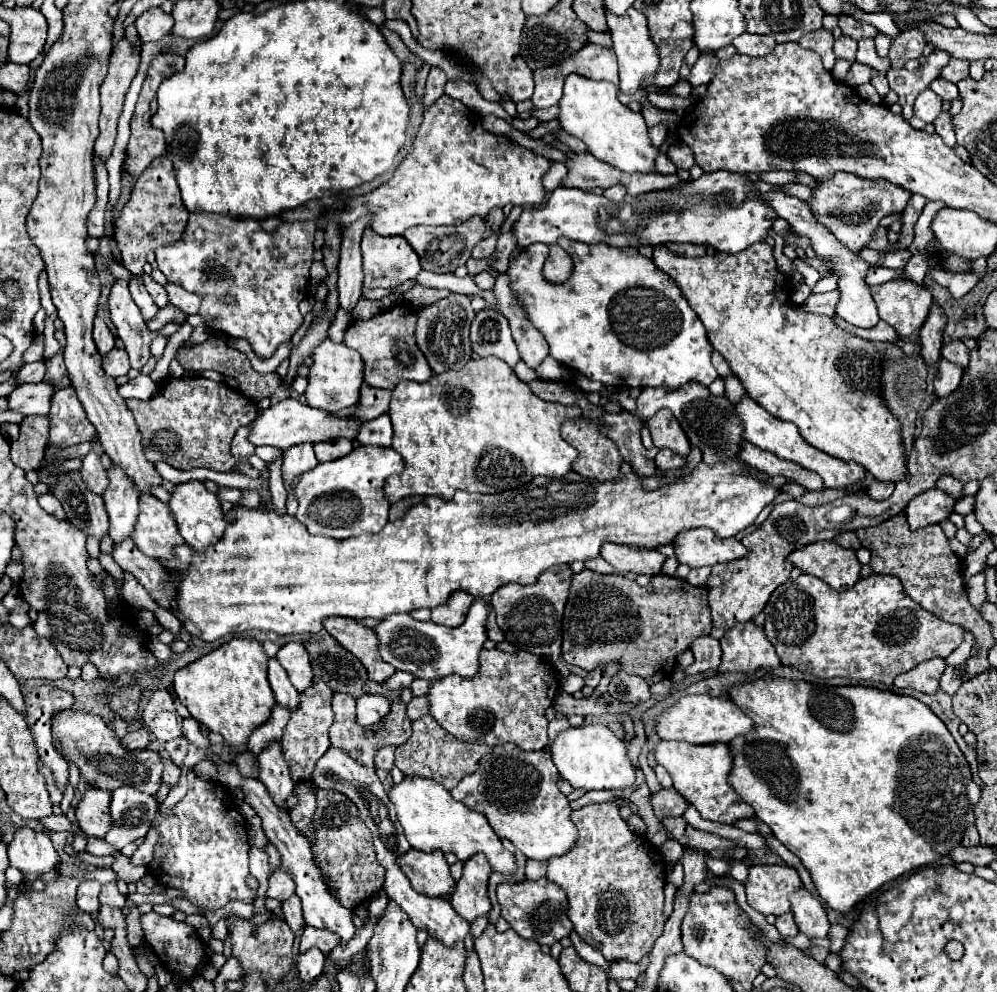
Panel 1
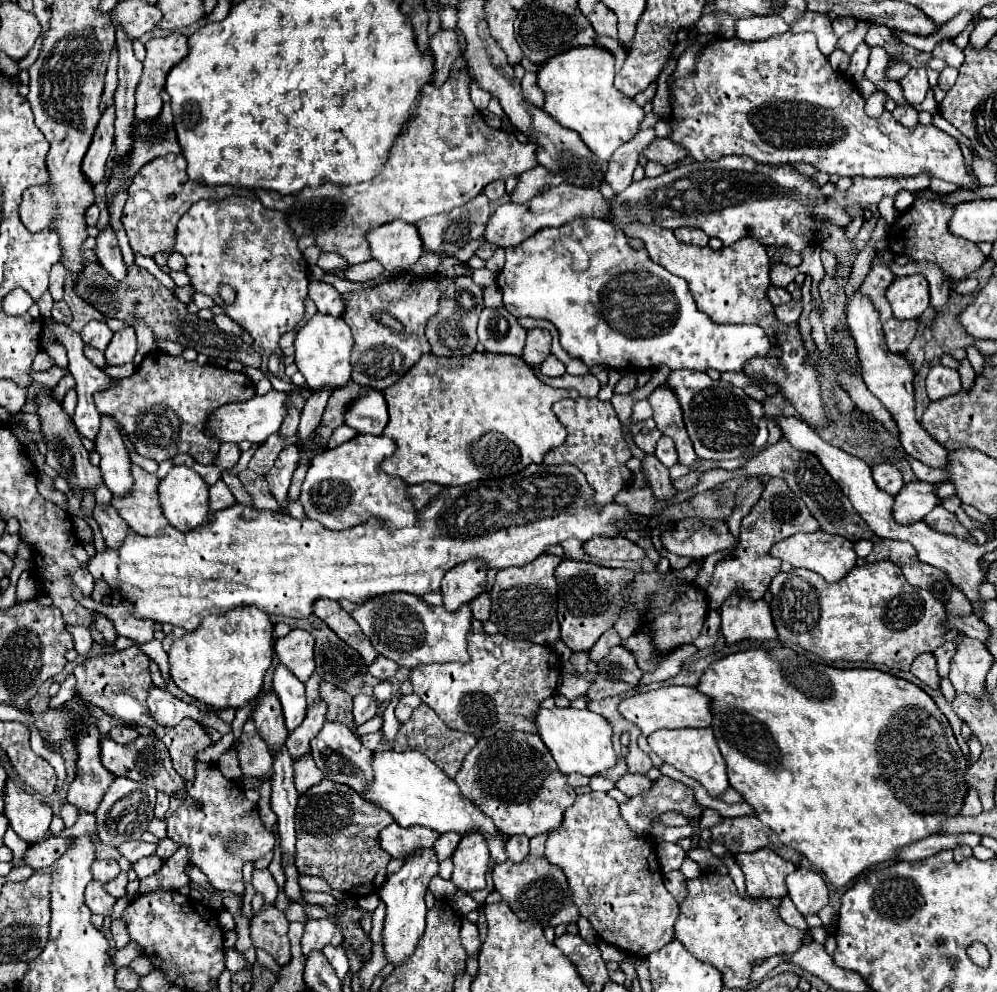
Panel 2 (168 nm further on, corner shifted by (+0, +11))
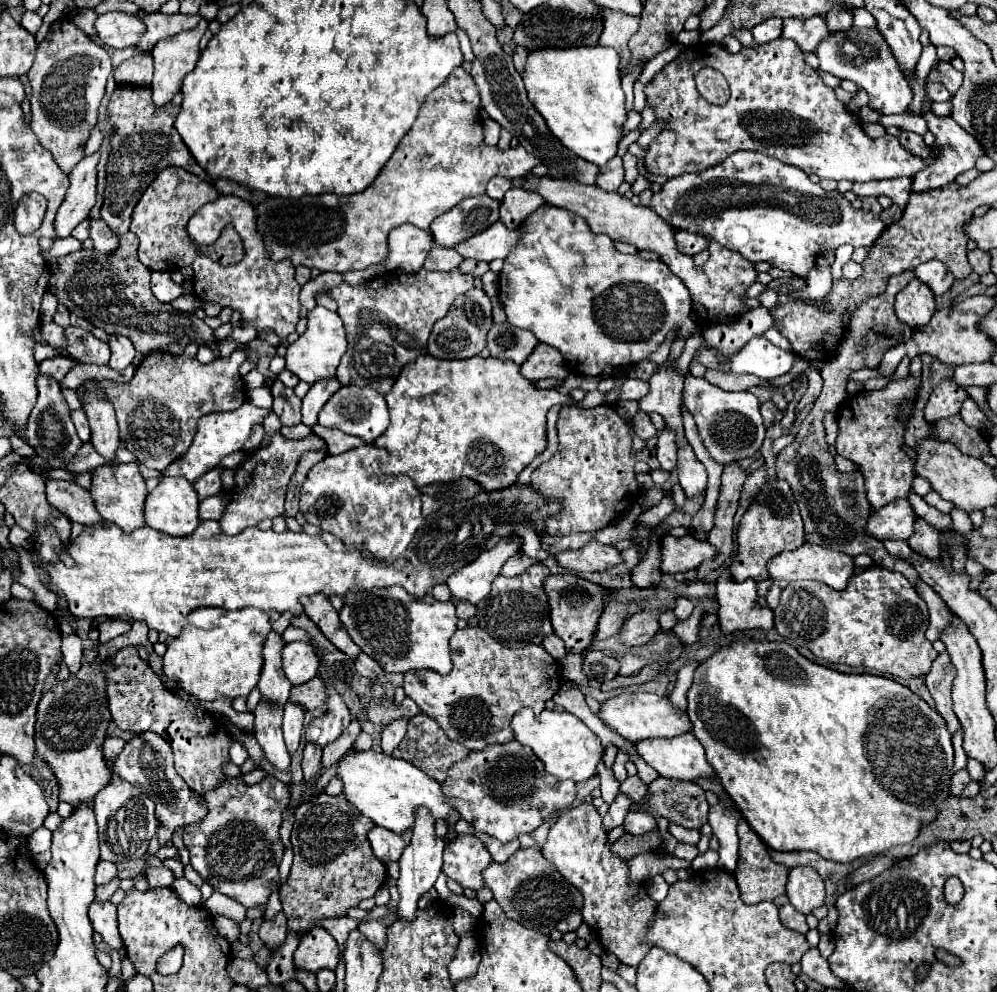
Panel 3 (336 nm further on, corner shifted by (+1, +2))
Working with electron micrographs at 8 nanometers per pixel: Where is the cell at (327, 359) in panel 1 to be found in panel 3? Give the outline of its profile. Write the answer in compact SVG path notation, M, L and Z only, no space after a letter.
M316 305L316 309L312 309L308 313L306 333L300 335L298 341L288 345L286 369L292 371L300 381L306 381L308 385L314 385L318 379L336 377L336 367L340 365L340 359L346 351L346 345L348 345L346 343L346 331L344 331L340 315Z

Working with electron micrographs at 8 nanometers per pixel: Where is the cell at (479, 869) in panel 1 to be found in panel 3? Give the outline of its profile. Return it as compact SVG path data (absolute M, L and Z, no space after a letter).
M458 835L454 843L446 845L444 849L444 873L454 879L456 883L460 883L464 889L482 889L484 881L482 881L482 871L492 863L492 857L488 853L488 849L484 847L484 843L474 837L474 835Z

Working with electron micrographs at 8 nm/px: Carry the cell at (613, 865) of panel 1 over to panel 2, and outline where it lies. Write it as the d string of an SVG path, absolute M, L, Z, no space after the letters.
M589 792L577 796L573 806L563 814L563 826L549 832L545 842L545 858L559 866L573 890L573 902L577 904L583 918L587 918L593 930L611 946L635 956L645 958L647 954L663 948L673 938L673 924L679 916L679 904L667 892L663 874L657 862L655 842L637 836L621 818L619 804L605 792Z

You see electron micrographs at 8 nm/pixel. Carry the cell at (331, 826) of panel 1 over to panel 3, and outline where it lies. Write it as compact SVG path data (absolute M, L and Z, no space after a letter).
M318 793L314 799L302 803L294 811L294 829L292 829L292 849L294 849L294 863L290 869L290 877L286 885L280 887L280 901L282 911L288 919L288 929L296 933L304 933L312 919L322 917L340 917L346 915L348 907L356 907L362 899L370 899L376 895L376 891L386 883L386 865L374 857L372 847L368 843L368 831L374 827L374 823L360 815L352 803L340 793L340 795L328 795Z

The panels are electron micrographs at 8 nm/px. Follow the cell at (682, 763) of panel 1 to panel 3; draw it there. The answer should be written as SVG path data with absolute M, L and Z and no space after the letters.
M684 733L672 739L644 739L636 743L636 747L640 757L662 777L680 781L716 777L714 767L706 759L704 747L692 733Z

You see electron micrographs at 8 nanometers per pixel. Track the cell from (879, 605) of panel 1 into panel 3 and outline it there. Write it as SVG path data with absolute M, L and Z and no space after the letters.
M880 565L868 567L868 569L864 569L864 571L856 573L856 575L852 575L844 591L834 591L834 589L830 589L828 585L818 583L818 581L794 581L794 583L788 583L788 587L786 587L786 589L782 591L782 595L780 595L778 607L774 609L774 629L780 633L780 637L782 637L786 643L796 645L796 647L806 647L806 649L810 649L816 657L826 659L826 661L830 661L830 663L846 663L846 665L850 665L850 667L868 667L868 669L876 669L876 671L880 671L880 673L884 673L884 675L894 675L894 677L902 677L902 679L914 679L914 677L926 675L926 673L930 671L932 661L938 657L938 653L934 651L932 643L930 643L930 641L926 639L926 635L924 635L924 633L926 633L926 627L928 627L928 607L926 607L924 599L912 589L912 585L908 583L908 579L906 579L902 573L898 573L898 571L888 571L888 569L880 567Z

